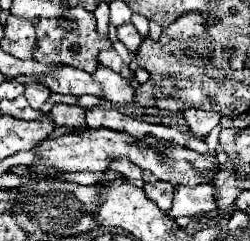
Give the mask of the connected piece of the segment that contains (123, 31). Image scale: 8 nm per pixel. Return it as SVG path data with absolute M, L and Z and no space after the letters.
M134 24L120 26L118 28L118 40L124 42L124 46L130 50L130 54L136 54L136 50L138 50L138 46L142 42L142 38L140 38L140 34L138 34L138 30L136 30Z

